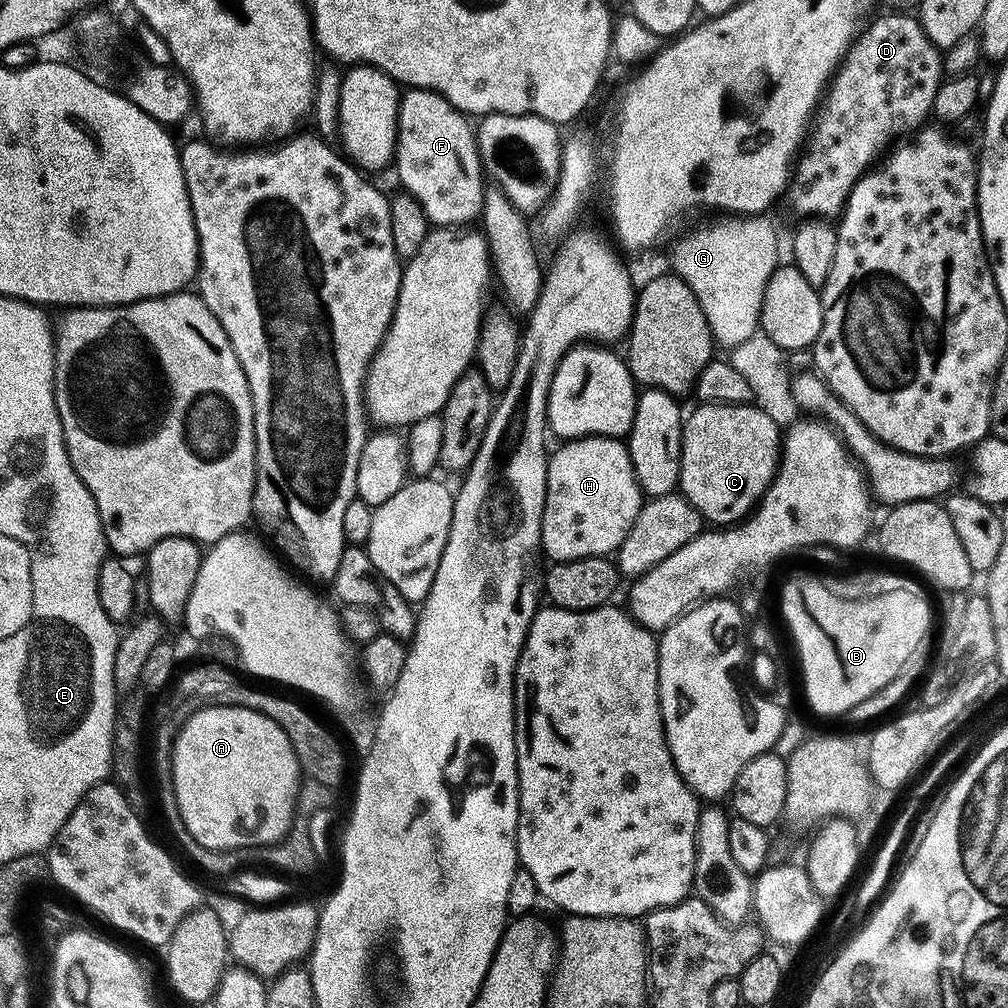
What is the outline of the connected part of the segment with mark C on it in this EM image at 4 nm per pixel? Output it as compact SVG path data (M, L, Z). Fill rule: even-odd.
M701 403L693 410L687 413L684 420L684 433L682 434L682 442L680 443L680 482L679 491L686 499L691 502L694 507L700 511L701 517L705 521L708 520L712 526L731 526L747 517L749 513L755 509L758 501L763 497L765 490L772 485L772 479L776 477L776 470L780 466L780 449L782 447L782 428L776 424L774 419L761 410L760 407L753 406L751 403L743 404L726 404L726 403Z

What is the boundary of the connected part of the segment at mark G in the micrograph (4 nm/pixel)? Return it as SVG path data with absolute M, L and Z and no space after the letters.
M760 214L716 219L720 220L682 237L673 246L671 271L694 290L706 314L713 341L731 350L746 342L761 327L763 294L778 267L776 228Z

